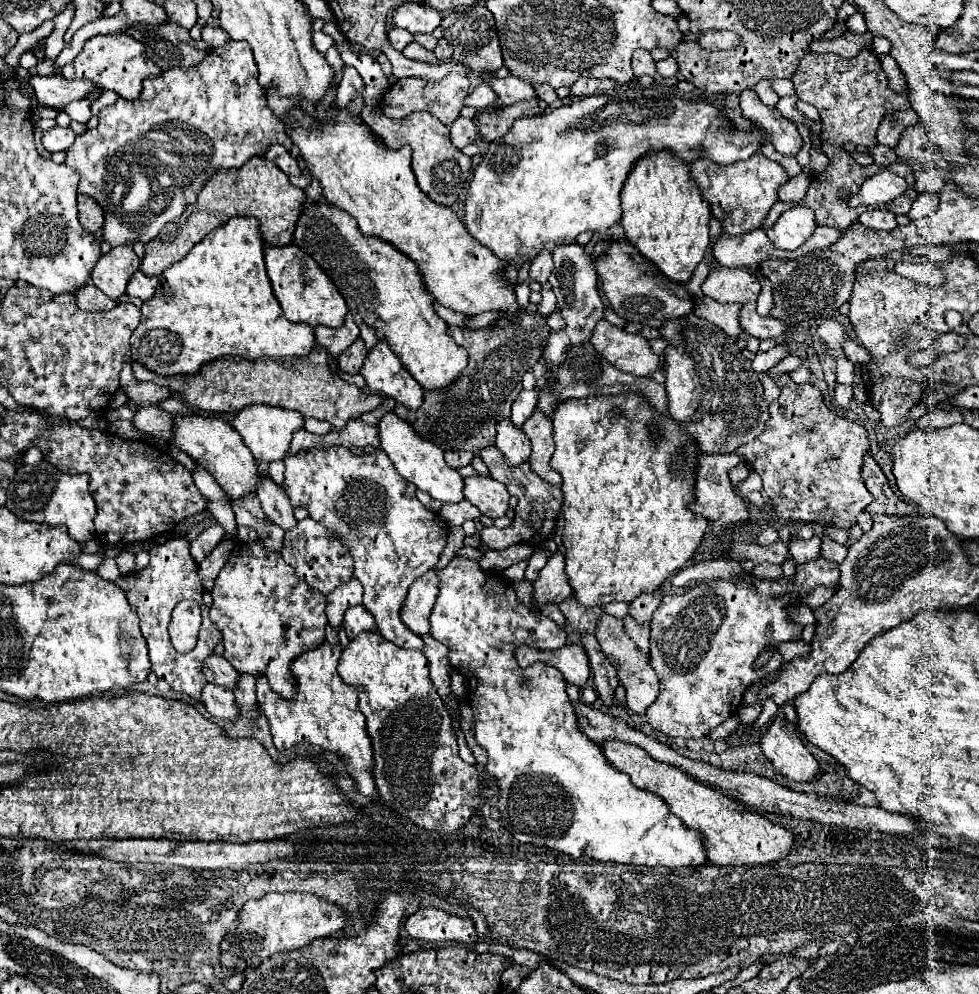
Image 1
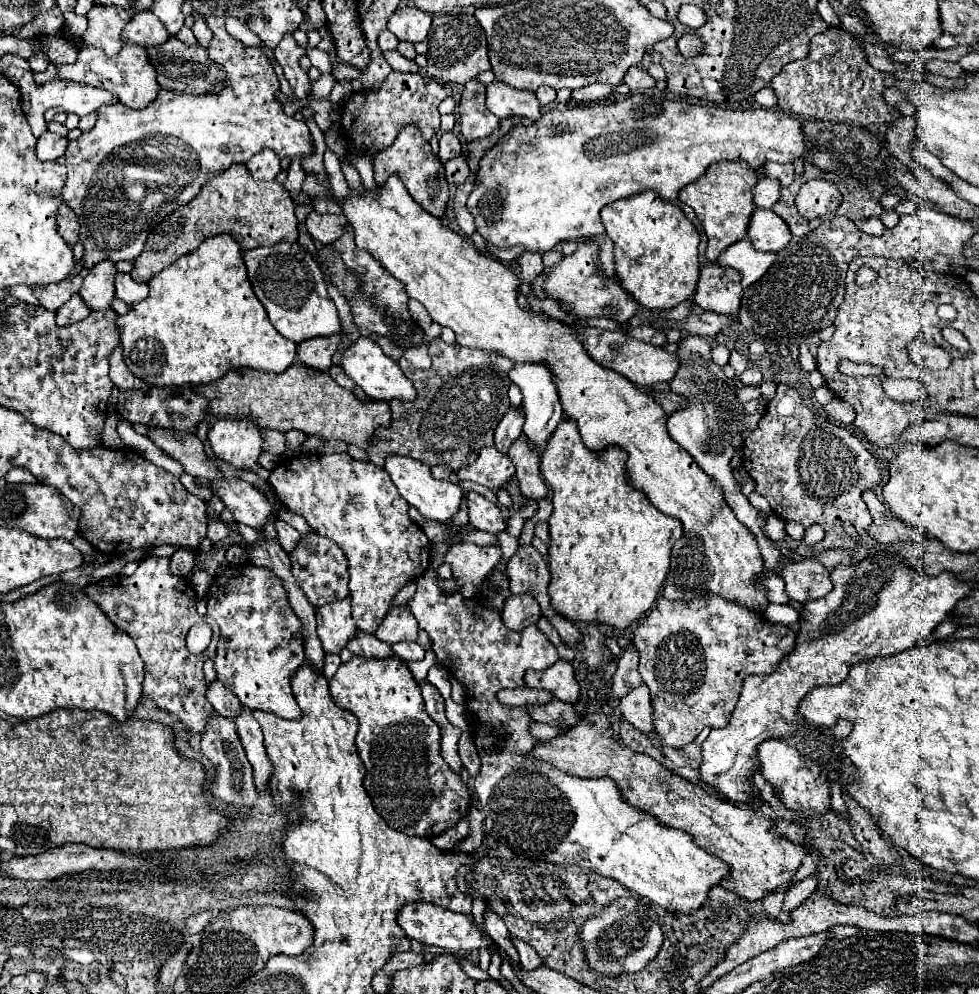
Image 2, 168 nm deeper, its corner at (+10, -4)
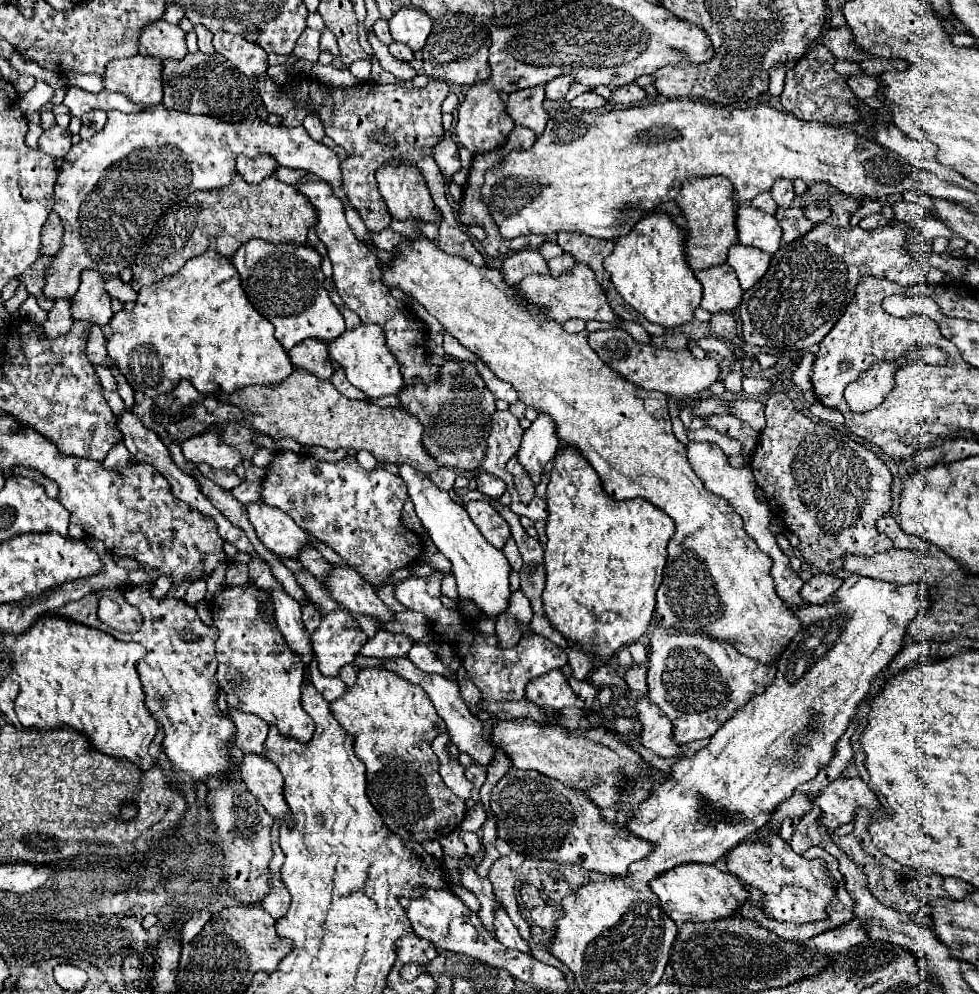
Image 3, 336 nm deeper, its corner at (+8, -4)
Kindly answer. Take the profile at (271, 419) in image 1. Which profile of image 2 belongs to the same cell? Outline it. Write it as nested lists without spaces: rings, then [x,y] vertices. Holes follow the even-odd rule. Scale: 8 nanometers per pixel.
[[[218,419],[208,431],[208,439],[216,457],[226,463],[248,471],[258,467],[264,437],[262,427],[256,427],[252,419]]]

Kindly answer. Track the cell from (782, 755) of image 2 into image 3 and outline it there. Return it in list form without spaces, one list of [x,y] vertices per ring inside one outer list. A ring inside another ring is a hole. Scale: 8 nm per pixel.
[[[840,777],[832,781],[812,799],[812,803],[822,809],[820,823],[830,831],[852,823],[858,809],[880,809],[878,797],[860,777]]]

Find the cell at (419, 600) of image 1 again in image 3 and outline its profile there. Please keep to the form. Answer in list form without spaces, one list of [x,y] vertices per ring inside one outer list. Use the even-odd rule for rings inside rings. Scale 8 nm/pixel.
[[[380,629],[368,643],[360,649],[362,657],[376,657],[376,659],[394,659],[406,657],[412,647],[412,639],[404,633],[390,633]]]

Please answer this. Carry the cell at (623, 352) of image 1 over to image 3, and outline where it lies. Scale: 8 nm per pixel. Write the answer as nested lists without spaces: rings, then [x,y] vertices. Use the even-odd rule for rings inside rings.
[[[624,329],[594,331],[588,335],[588,345],[598,353],[598,357],[608,363],[616,373],[620,373],[630,383],[636,383],[648,391],[662,391],[674,399],[694,397],[696,393],[708,389],[712,383],[720,381],[720,367],[712,357],[696,359],[688,349],[672,351],[654,345],[642,345],[634,341]]]

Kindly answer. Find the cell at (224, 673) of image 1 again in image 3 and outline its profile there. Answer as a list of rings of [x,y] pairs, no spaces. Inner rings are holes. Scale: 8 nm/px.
[[[230,709],[230,719],[236,725],[236,739],[234,745],[242,749],[244,753],[254,753],[254,755],[264,755],[264,741],[270,731],[266,723],[262,723],[260,717],[250,715],[250,713],[240,713]]]

